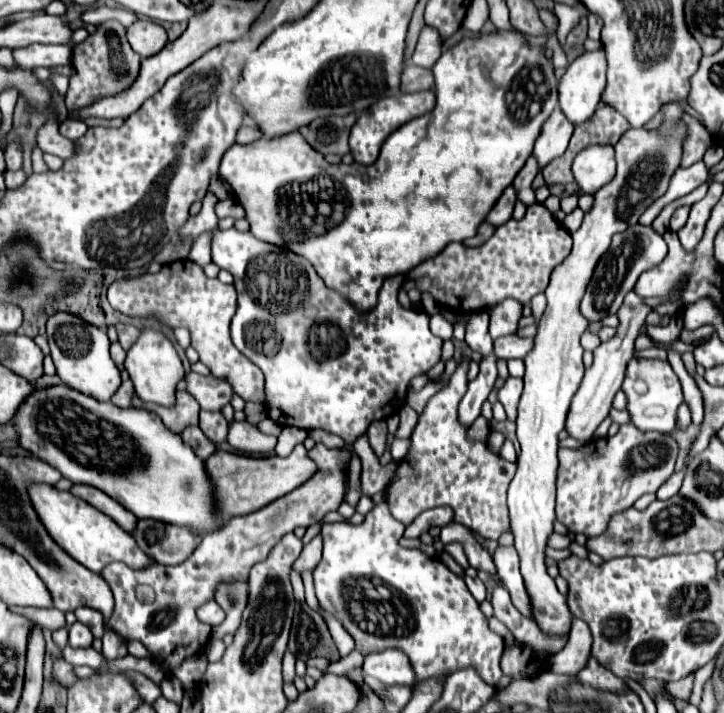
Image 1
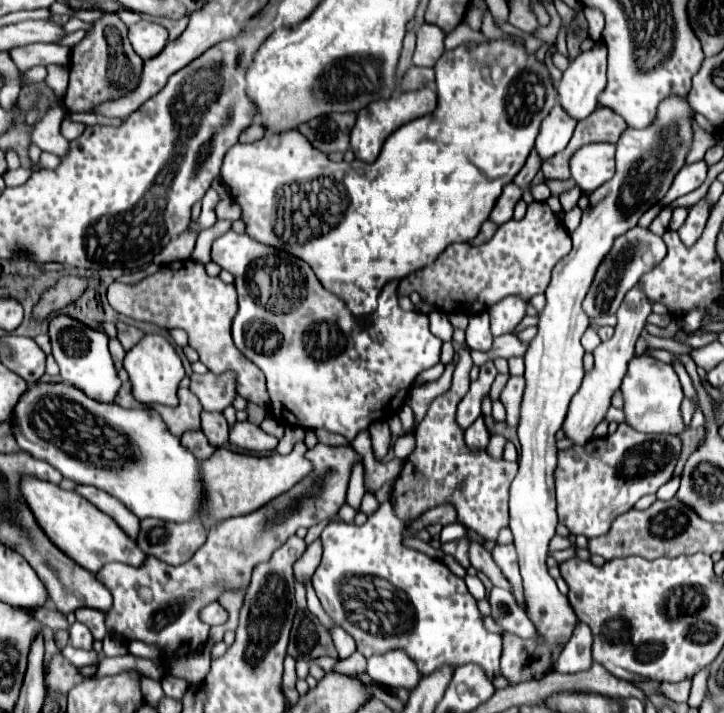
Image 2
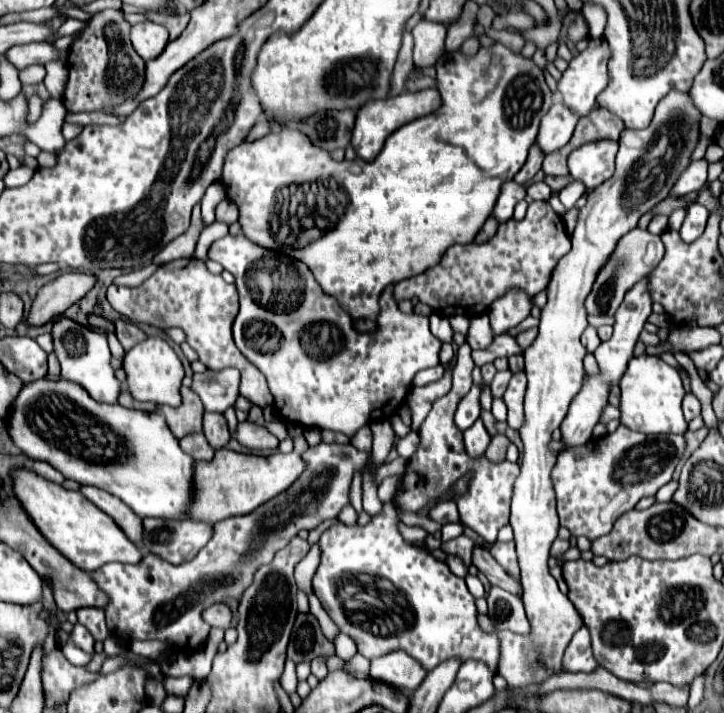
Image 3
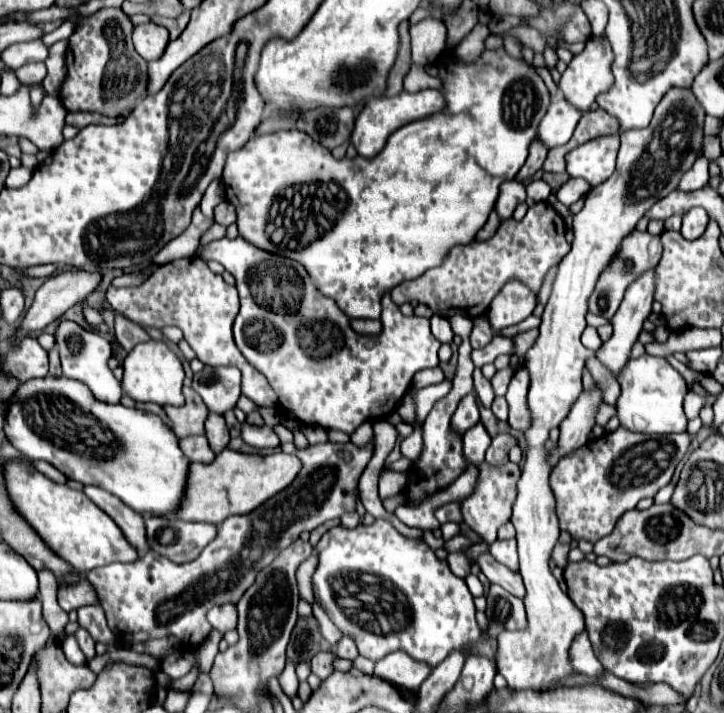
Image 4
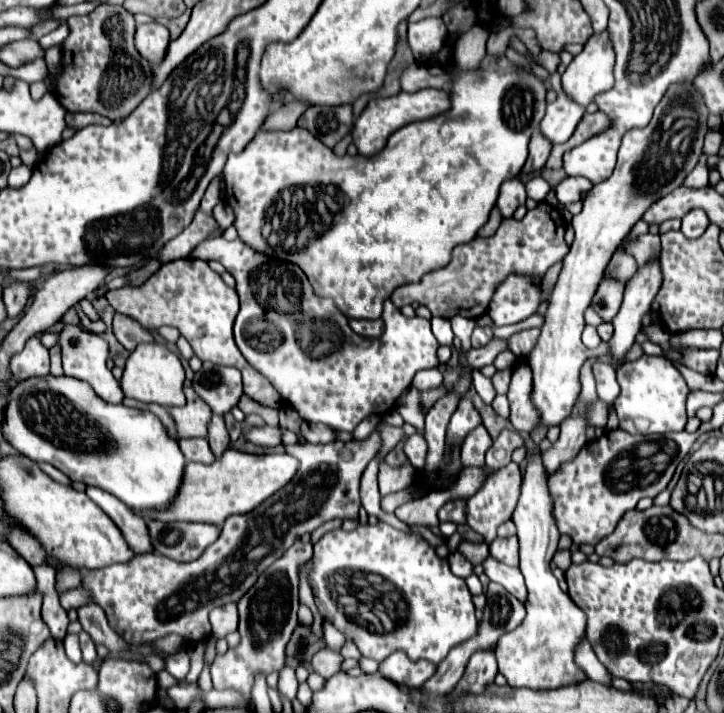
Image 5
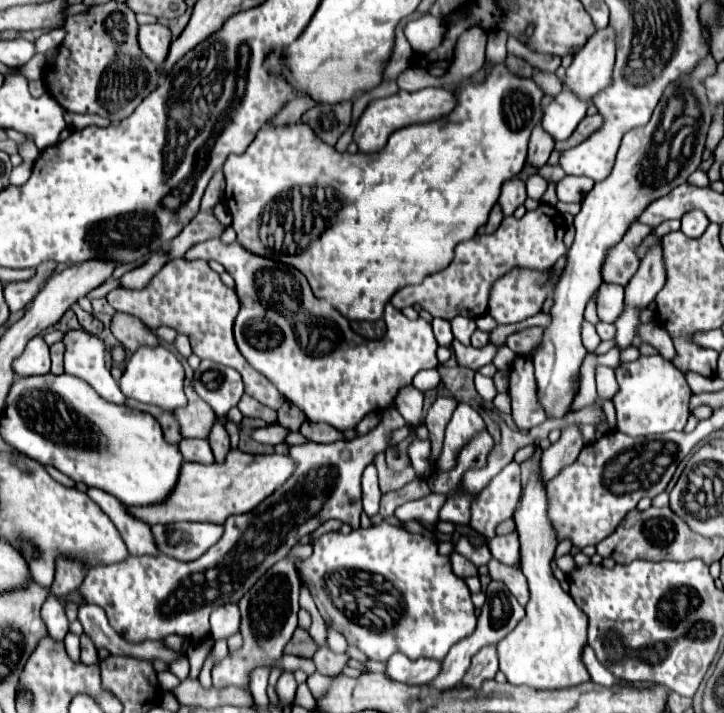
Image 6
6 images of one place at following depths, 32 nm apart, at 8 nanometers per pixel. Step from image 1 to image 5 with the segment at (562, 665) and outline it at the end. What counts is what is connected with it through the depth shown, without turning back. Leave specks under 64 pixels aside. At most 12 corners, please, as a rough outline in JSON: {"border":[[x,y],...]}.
{"border":[[578,642],[574,662],[596,682],[610,680],[608,670],[596,658],[590,642]]}

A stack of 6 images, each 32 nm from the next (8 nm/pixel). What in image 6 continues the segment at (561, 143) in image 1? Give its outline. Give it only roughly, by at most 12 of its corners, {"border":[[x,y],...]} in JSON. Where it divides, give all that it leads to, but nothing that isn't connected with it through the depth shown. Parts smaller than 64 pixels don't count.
{"border":[[562,90],[548,106],[542,128],[566,140],[586,116],[586,102]]}

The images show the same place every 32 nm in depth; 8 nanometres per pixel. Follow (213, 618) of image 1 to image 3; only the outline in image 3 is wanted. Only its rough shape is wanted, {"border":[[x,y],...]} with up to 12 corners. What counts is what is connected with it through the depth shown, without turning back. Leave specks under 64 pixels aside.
{"border":[[212,604],[202,612],[210,626],[226,628],[232,620],[228,606]]}

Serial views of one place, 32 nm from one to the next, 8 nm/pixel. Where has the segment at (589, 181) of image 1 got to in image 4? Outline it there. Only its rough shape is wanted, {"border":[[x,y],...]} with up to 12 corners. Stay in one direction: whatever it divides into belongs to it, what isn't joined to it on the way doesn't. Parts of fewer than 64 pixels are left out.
{"border":[[602,136],[566,156],[572,178],[592,188],[614,172],[618,136]]}

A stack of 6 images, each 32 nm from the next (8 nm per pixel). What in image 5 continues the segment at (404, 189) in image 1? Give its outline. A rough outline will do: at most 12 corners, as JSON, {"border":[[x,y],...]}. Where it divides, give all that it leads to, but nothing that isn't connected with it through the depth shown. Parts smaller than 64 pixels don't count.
{"border":[[506,56],[376,156],[302,128],[224,166],[240,240],[348,318],[444,266],[546,114]]}

